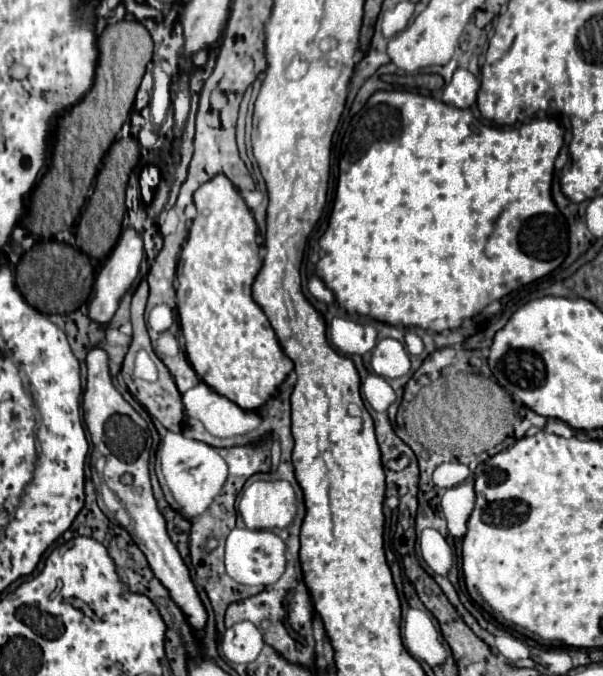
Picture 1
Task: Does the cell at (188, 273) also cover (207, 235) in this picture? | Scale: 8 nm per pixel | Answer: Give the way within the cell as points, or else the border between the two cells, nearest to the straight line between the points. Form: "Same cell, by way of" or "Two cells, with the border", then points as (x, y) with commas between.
Same cell, by way of (187, 270)

